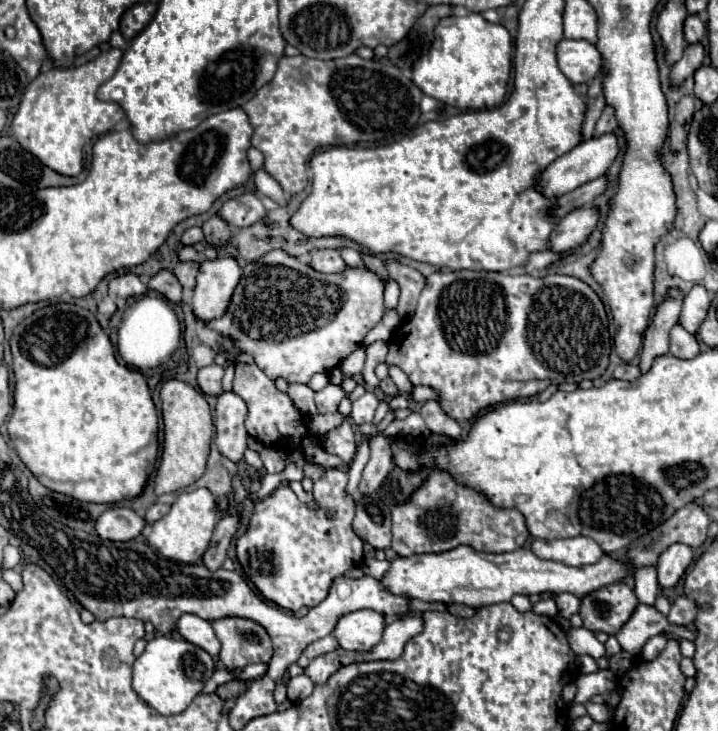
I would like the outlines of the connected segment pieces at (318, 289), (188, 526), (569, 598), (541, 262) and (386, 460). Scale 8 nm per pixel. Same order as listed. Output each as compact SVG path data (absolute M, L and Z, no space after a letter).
M282 249L266 253L260 261L248 263L244 275L232 295L224 317L210 321L208 327L220 335L228 335L236 347L254 357L254 363L272 379L286 379L288 383L308 383L316 373L330 373L338 367L360 343L366 333L384 315L384 283L368 269L348 267L340 275L324 275L310 265L298 261Z
M208 489L186 491L172 503L172 509L160 521L150 525L148 545L154 547L162 557L166 557L170 561L180 561L186 565L198 565L206 547L208 547L210 535L214 531L216 515L218 515L216 501Z
M562 593L562 595L556 595L556 605L558 605L558 611L562 617L570 617L578 611L580 607L580 599L576 595L570 595L570 593Z
M538 251L538 253L530 255L528 263L526 263L522 269L524 269L526 273L542 271L542 269L546 269L548 265L552 265L552 263L556 263L556 261L560 261L560 255L558 255L558 253L554 253L554 251Z
M380 431L370 437L370 459L362 471L360 491L364 495L374 493L384 477L394 467L394 453L392 453L392 441Z

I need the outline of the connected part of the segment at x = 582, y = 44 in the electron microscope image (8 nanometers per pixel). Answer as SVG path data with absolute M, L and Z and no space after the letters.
M562 39L556 45L556 59L560 71L576 85L594 79L602 69L602 57L598 49L588 41Z

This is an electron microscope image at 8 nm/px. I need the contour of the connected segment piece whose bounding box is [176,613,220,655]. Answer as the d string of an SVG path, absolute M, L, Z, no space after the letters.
M186 613L186 615L182 615L182 617L178 619L176 629L178 629L178 633L180 633L186 641L202 647L202 649L208 651L210 655L218 655L220 643L218 643L218 639L216 639L216 635L214 635L214 629L212 629L210 621L200 619L198 615L188 615L188 613Z

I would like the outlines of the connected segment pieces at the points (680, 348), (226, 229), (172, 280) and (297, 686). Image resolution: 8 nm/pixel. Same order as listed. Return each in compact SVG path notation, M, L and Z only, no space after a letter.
M676 323L670 331L670 353L680 359L692 359L700 353L700 345L696 335L688 333L680 323Z
M218 215L210 217L202 225L202 231L204 231L206 243L212 247L218 247L218 245L224 245L230 241L230 225L226 221L222 221Z
M160 269L148 283L150 289L162 293L166 299L170 299L172 303L180 303L182 301L182 285L178 283L176 275L170 269Z
M306 675L292 677L292 679L288 681L288 699L290 699L292 703L298 703L298 701L306 699L306 697L312 693L312 689L314 689L314 683L312 683L310 677L306 677Z

